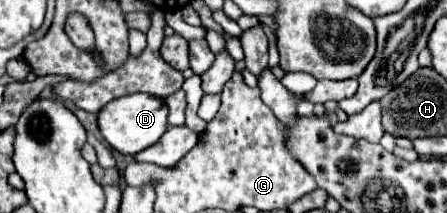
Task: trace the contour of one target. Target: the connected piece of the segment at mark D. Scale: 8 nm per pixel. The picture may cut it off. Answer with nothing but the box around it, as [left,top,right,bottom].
[99,94,167,156]

